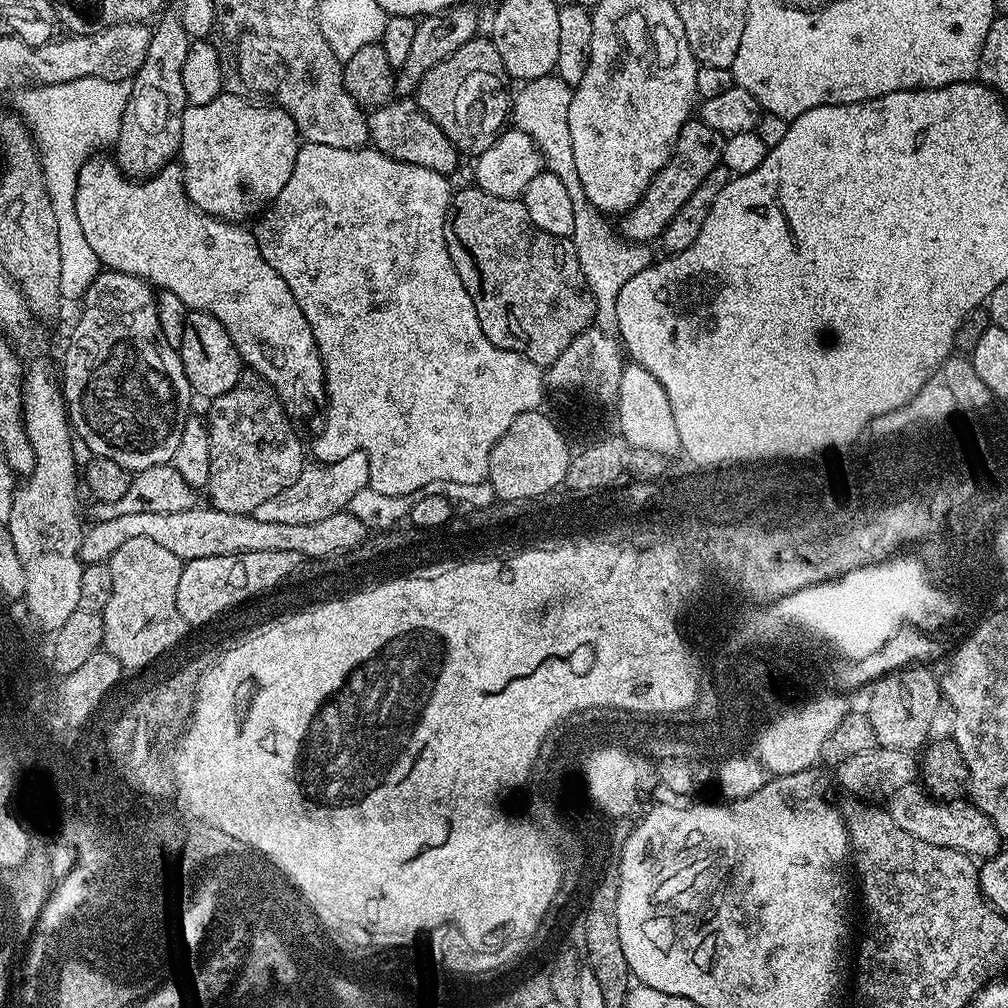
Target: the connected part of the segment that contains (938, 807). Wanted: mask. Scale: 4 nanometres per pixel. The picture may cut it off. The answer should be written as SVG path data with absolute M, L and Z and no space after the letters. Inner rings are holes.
M913 782L902 786L890 797L886 811L892 815L894 822L902 826L914 838L922 838L922 842L930 842L934 846L953 848L959 852L967 852L973 858L987 858L996 855L1002 847L1002 837L994 826L994 822L982 810L971 802L957 798L951 802L937 800L928 795L919 783Z

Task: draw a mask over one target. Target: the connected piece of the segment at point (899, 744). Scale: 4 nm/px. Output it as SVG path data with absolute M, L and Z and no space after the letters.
M928 666L902 667L871 683L866 715L879 747L915 753L929 743L930 721L942 703L942 684L924 667Z

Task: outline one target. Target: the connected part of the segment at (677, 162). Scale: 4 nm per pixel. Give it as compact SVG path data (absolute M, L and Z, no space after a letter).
M689 118L678 134L678 142L670 158L662 166L659 174L653 178L649 188L644 191L644 196L629 212L619 217L619 235L634 244L647 245L652 242L648 240L659 241L663 237L670 218L674 218L674 214L678 214L678 210L686 206L690 194L694 194L694 190L702 186L702 178L706 178L710 170L721 167L725 139L725 133L706 126L698 118Z

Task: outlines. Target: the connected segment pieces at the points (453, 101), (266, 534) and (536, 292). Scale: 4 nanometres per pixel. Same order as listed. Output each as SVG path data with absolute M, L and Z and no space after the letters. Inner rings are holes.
M480 39L458 46L450 58L438 62L421 78L414 93L416 107L450 138L457 152L469 158L482 155L505 131L510 120L510 80L504 75L502 58L498 58L491 39Z
M197 506L178 514L122 514L122 518L93 523L93 528L83 533L80 559L84 564L102 564L111 558L118 546L130 542L130 538L150 538L150 542L158 542L158 546L170 550L170 554L185 562L262 550L290 550L315 562L342 548L352 547L360 537L363 525L348 510L330 514L330 518L322 518L322 522L302 522L298 526L290 522L258 522L254 514L226 514L211 506Z
M475 186L453 191L444 233L454 270L458 270L458 278L462 278L462 286L466 286L474 302L482 334L494 346L522 354L535 364L550 366L578 334L593 327L596 303L582 274L576 247L569 237L546 234L546 230L534 226L523 199L498 198Z

